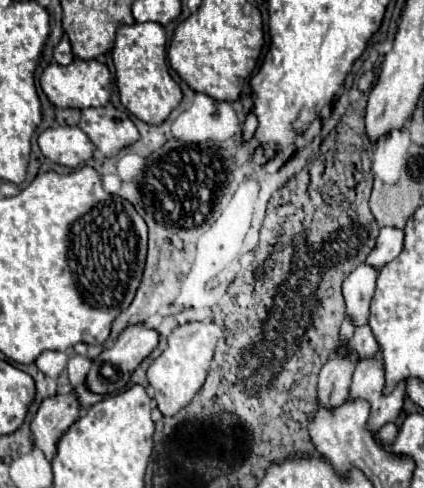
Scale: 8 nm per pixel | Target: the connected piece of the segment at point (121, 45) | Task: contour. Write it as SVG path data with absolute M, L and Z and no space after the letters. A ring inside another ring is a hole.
M156 22L120 26L112 50L112 60L116 66L116 84L120 92L120 102L126 106L126 110L142 122L162 124L182 100L180 86L168 74L164 28Z

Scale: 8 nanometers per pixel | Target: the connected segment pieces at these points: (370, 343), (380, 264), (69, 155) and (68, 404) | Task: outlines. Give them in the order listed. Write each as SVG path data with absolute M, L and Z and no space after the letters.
M360 326L356 328L354 336L348 342L350 352L356 352L356 362L366 360L366 358L374 358L378 354L378 342L374 340L374 334L370 332L368 326Z
M382 228L380 236L376 240L374 250L364 260L366 266L372 266L376 270L384 268L388 262L392 262L402 252L402 240L404 232L398 228Z
M52 126L38 136L40 150L56 164L76 168L92 158L94 144L78 126Z
M74 392L56 394L56 396L46 398L40 404L40 408L30 424L34 446L40 448L48 460L52 460L60 436L78 418L80 418L80 402Z

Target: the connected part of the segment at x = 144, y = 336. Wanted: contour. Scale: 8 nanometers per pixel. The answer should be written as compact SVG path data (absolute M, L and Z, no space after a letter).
M144 324L126 326L118 336L116 346L106 348L98 358L92 360L92 368L88 372L86 386L96 394L116 394L116 392L124 390L124 386L128 384L128 380L130 380L132 372L138 368L138 364L156 350L158 338L160 338L160 334L154 328L148 328Z

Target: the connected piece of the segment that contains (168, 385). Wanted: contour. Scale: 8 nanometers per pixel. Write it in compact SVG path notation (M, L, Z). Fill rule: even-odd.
M186 322L170 334L168 348L148 368L148 382L156 390L154 398L164 416L174 416L176 412L180 412L202 388L208 376L208 370L210 370L216 342L220 336L222 336L222 328L214 322L208 322L208 324Z

